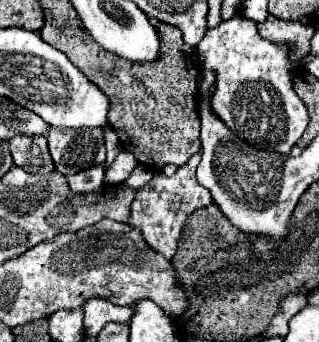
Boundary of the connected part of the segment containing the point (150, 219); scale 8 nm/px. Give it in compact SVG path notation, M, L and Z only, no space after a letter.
M196 153L188 163L178 167L172 177L164 175L162 169L156 169L152 181L148 181L144 187L136 191L134 203L130 205L128 225L136 227L142 233L144 241L168 261L178 251L178 243L182 241L182 231L186 229L190 215L196 209L202 209L212 203L210 193L196 181L198 163L200 163L200 153Z

